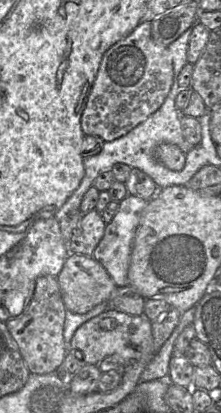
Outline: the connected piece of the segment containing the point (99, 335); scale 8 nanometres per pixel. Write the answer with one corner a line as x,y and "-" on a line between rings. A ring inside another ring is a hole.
107,309
104,313
82,324
68,344
68,352
80,351
85,364
96,365
107,356
117,355
126,364
144,360
150,362
155,356
152,338
152,322
143,314
132,316

